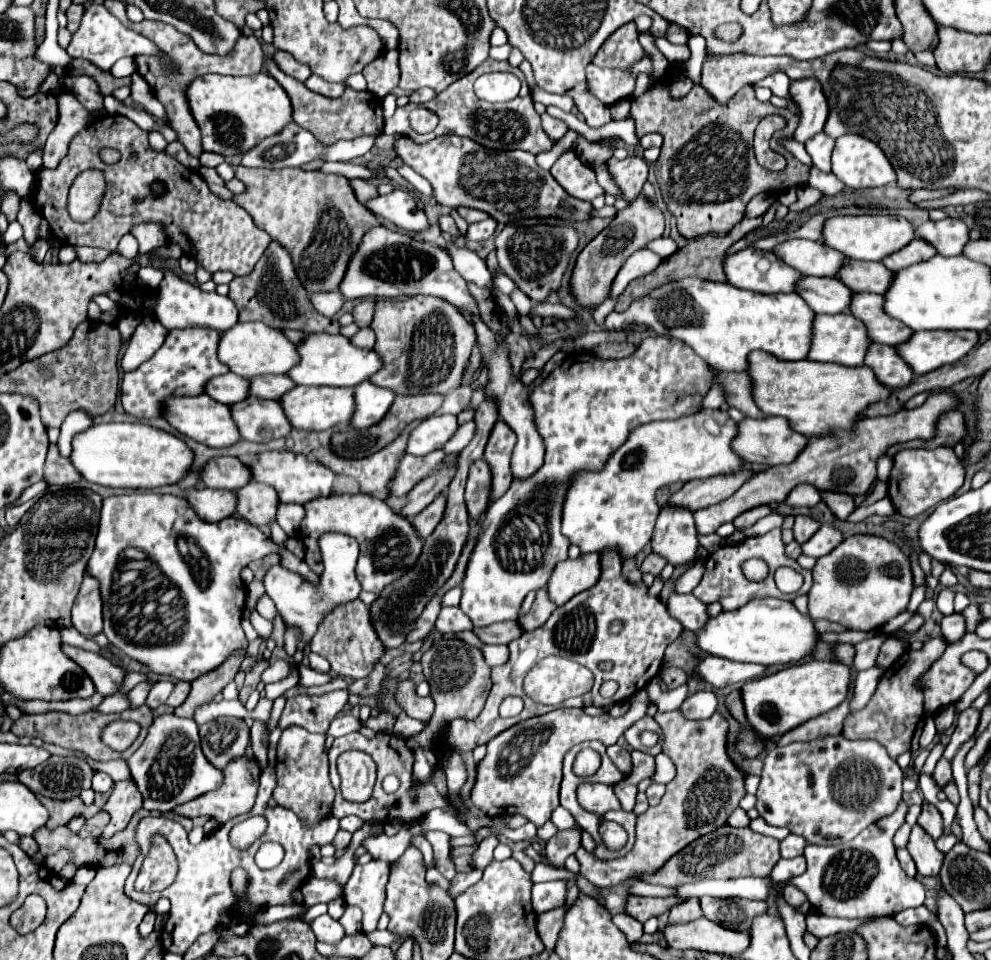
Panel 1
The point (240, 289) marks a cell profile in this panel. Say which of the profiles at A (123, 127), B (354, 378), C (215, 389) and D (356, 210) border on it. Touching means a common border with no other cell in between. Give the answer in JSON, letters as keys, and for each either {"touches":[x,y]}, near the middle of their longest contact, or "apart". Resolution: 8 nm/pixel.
{"A":{"touches":[256,263]},"B":{"touches":[324,332]},"C":"apart","D":{"touches":[292,263]}}

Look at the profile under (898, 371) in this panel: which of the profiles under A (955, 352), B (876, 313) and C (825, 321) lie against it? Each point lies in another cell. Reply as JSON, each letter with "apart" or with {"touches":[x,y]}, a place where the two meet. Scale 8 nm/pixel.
{"A":{"touches":[905,361]},"B":{"touches":[884,343]},"C":{"touches":[866,353]}}

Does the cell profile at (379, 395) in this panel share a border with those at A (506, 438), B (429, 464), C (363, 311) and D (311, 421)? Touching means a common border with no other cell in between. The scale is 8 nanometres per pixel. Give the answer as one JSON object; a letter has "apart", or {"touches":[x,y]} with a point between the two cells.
{"A":"apart","B":"apart","C":"apart","D":{"touches":[356,405]}}

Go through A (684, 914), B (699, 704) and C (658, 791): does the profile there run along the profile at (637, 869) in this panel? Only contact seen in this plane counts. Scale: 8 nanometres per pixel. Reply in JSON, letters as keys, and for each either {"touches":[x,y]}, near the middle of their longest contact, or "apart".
{"A":"apart","B":{"touches":[695,718]},"C":{"touches":[660,799]}}

